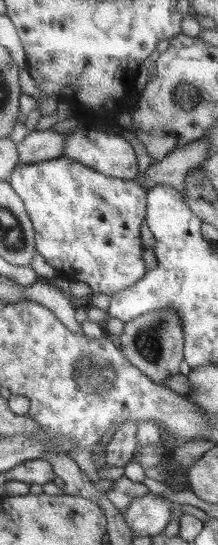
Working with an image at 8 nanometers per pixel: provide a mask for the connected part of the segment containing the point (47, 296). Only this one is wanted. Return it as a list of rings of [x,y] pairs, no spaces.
[[[38,278],[38,281],[31,286],[19,285],[17,289],[23,293],[25,299],[48,307],[48,310],[52,311],[69,330],[84,335],[83,329],[75,319],[76,308],[72,305],[73,299],[67,297],[68,293],[61,292],[57,286],[51,286],[43,278]]]

